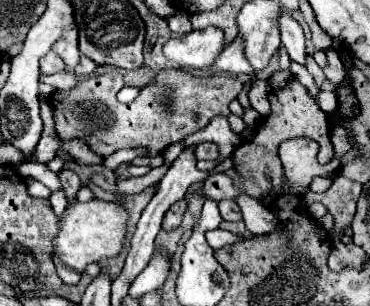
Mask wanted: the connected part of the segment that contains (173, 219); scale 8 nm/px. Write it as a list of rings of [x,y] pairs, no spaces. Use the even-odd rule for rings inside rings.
[[[182,198],[179,200],[168,210],[168,214],[164,216],[164,224],[162,224],[162,228],[166,228],[166,230],[170,230],[170,228],[176,228],[176,226],[180,226],[180,222],[184,216],[184,212],[188,210],[188,202],[186,202],[186,198]]]

